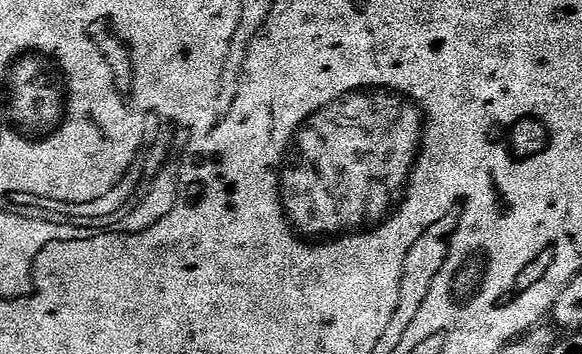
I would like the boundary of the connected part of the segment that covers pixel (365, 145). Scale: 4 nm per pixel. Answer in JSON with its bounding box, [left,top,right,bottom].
[281,89,422,237]

